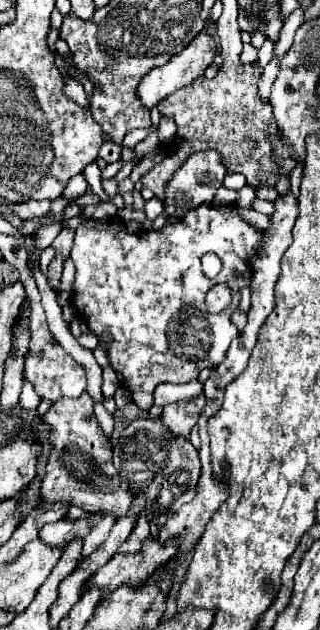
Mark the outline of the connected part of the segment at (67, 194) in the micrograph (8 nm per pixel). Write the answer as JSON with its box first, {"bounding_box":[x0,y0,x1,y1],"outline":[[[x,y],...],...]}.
{"bounding_box":[61,173,88,201],"outline":[[[82,173],[77,174],[70,178],[61,197],[75,201],[86,192],[87,188],[88,182],[86,181],[85,176]]]}

